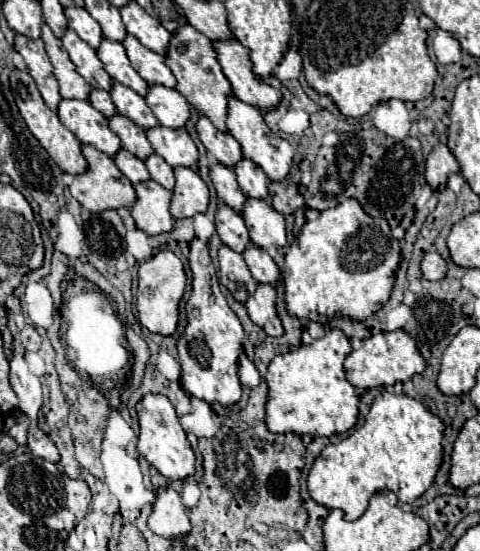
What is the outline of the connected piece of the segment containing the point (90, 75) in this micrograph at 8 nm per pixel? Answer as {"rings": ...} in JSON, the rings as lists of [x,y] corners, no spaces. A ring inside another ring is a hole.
{"rings":[[[66,29],[66,33],[62,35],[62,43],[64,43],[64,49],[68,51],[72,63],[76,65],[76,71],[78,71],[92,87],[110,91],[112,77],[104,71],[104,65],[102,65],[102,61],[98,59],[96,51],[94,51],[86,41],[82,41],[72,29]]]}

